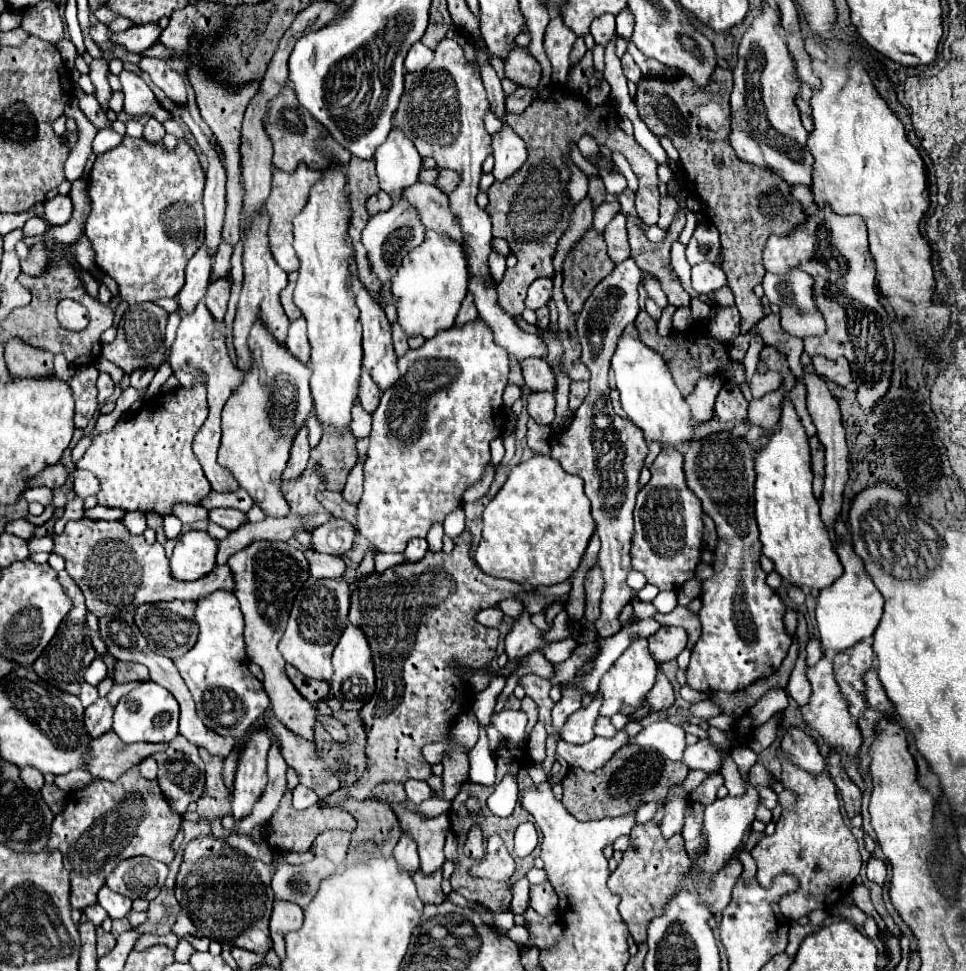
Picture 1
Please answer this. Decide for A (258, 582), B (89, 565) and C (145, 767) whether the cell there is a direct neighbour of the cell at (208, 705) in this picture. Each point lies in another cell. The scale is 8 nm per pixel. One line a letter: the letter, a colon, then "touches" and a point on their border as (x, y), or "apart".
A: touches (243, 625)
B: touches (214, 592)
C: apart

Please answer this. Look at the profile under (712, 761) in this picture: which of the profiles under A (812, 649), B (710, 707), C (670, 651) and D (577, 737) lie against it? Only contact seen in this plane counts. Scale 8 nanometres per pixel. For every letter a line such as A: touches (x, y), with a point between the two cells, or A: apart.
A: apart
B: apart
C: apart
D: apart

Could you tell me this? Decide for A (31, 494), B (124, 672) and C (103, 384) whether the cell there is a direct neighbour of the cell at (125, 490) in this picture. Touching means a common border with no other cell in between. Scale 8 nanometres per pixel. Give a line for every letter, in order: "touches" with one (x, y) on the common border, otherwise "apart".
A: apart
B: apart
C: apart

